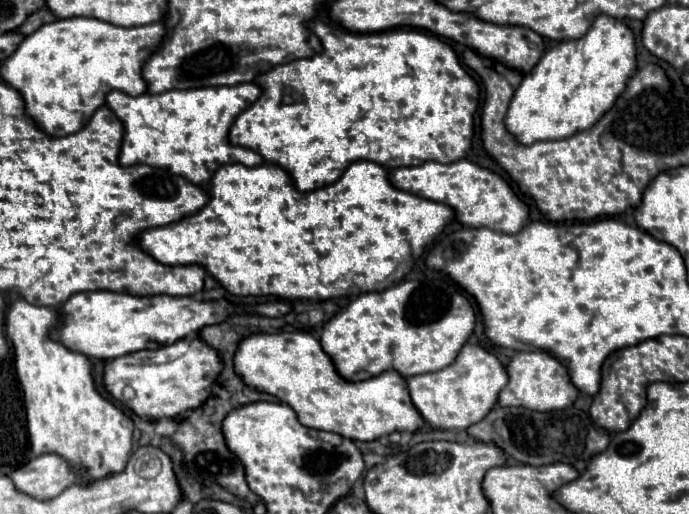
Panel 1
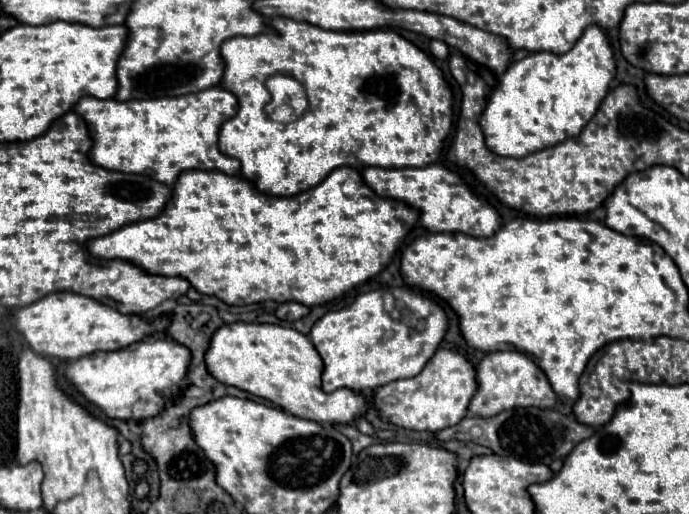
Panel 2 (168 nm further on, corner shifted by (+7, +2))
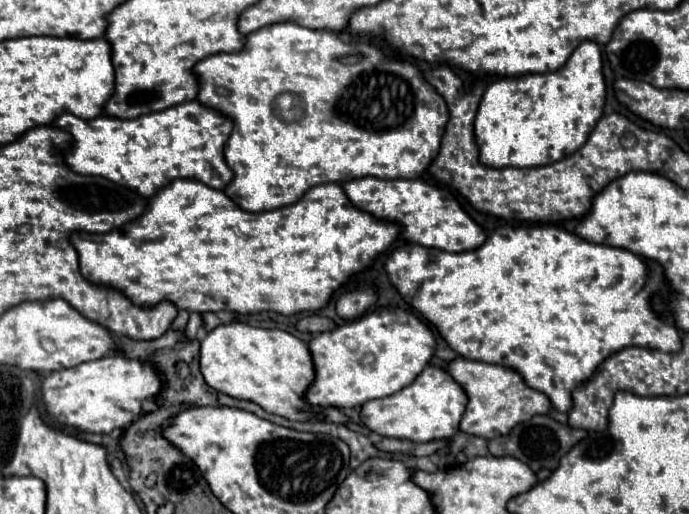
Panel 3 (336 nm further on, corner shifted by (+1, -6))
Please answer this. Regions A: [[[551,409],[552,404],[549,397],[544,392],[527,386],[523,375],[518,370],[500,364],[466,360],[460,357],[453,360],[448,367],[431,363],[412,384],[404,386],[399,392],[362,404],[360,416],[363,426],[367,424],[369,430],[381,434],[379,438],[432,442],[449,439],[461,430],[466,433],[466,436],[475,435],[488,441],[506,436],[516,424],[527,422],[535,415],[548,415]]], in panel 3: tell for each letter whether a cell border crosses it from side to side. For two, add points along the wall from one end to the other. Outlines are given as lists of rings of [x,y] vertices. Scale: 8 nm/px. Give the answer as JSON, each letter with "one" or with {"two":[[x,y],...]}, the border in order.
{"A":{"two":[[446,367],[446,371],[464,389],[467,397],[459,423],[460,429]]}}

